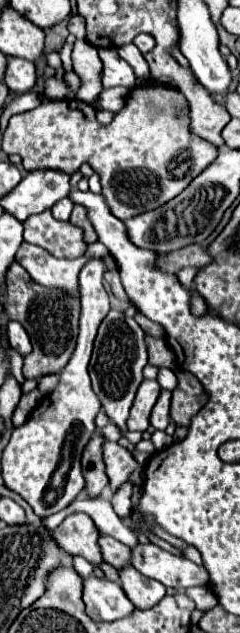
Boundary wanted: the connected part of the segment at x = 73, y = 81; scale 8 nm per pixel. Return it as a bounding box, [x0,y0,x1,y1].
[64,70,81,99]

